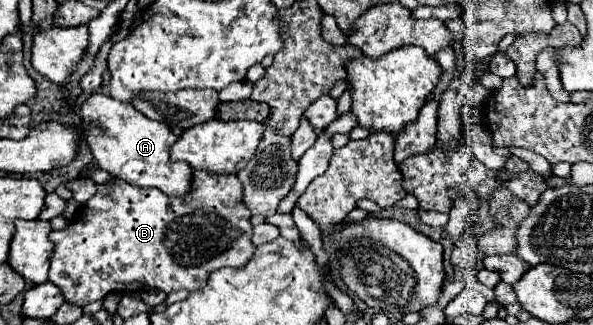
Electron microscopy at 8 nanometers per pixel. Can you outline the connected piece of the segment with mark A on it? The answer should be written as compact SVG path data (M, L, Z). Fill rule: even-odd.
M95 92L85 104L81 104L79 114L87 122L97 122L99 126L85 134L85 142L91 148L95 162L115 178L121 178L135 186L153 186L169 196L187 196L193 190L193 168L185 162L171 162L169 152L177 142L177 136L167 124L147 118L137 112L131 104L121 104L107 94Z

